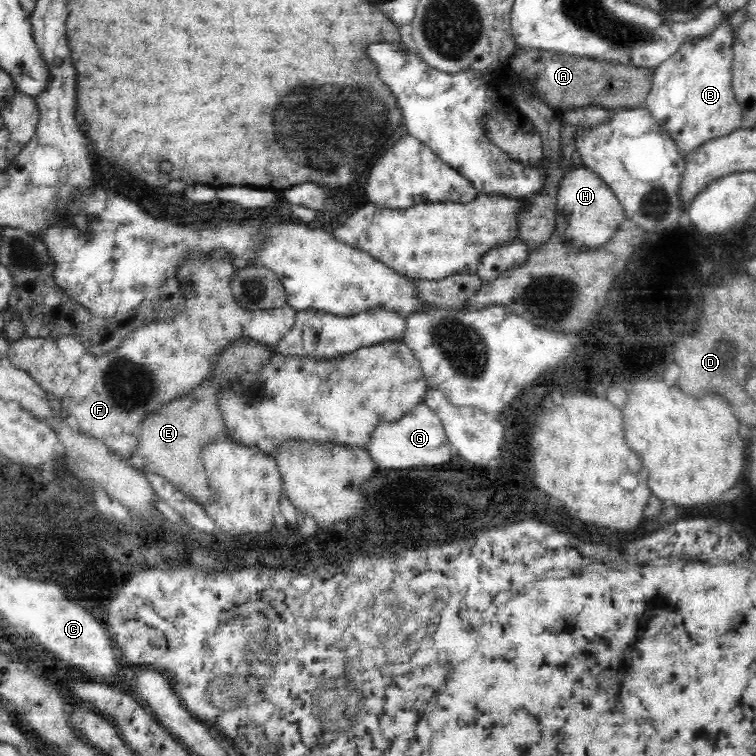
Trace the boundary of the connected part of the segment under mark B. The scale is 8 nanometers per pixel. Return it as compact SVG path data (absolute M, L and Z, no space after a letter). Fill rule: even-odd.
M722 13L720 24L717 24L716 28L708 32L706 36L692 36L691 39L684 40L680 48L677 48L677 51L668 57L668 60L652 70L652 86L647 94L644 106L652 112L656 123L662 125L671 134L684 158L701 144L718 137L727 136L735 132L736 129L743 127L742 110L740 110L740 105L736 101L731 83L732 46L736 34L732 33L733 28L731 28L731 22L728 21L730 13Z

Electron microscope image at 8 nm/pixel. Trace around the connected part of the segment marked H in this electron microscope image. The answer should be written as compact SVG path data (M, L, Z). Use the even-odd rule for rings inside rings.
M584 165L574 167L564 173L556 196L555 230L568 243L578 247L599 247L616 234L625 212L618 197L600 176Z

